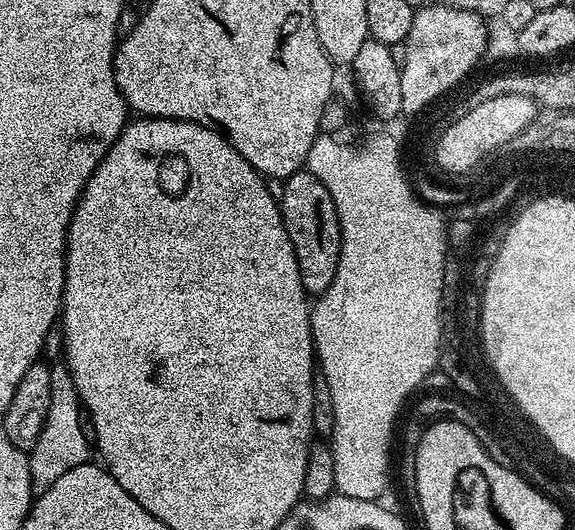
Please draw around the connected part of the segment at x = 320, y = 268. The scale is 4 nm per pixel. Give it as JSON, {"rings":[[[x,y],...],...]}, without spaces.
{"rings":[[[301,168],[290,177],[283,179],[284,191],[279,191],[278,201],[280,203],[280,215],[286,224],[286,232],[290,236],[290,244],[294,248],[294,256],[298,260],[300,279],[305,294],[319,296],[334,284],[334,272],[338,268],[340,259],[340,217],[334,208],[334,200],[330,200],[330,192],[318,176],[314,176],[307,168]]]}

